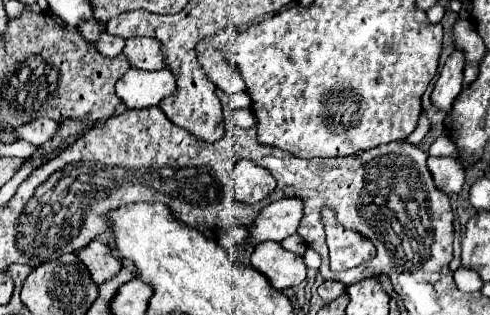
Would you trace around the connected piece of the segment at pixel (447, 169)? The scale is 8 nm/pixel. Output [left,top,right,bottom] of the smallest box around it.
[427,158,465,194]

